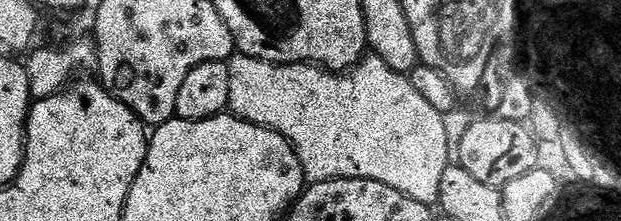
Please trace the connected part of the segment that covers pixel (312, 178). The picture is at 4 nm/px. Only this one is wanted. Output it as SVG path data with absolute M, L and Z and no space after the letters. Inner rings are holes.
M236 54L227 63L227 68L229 69L230 114L258 127L275 131L281 137L288 139L301 161L303 178L308 184L324 183L334 179L368 179L369 181L381 181L385 185L389 185L389 189L397 189L397 193L405 193L405 197L413 197L413 201L421 201L428 205L438 204L441 176L445 174L445 169L449 165L447 154L451 151L451 143L447 140L448 120L441 113L437 113L437 109L433 109L433 105L429 105L429 101L425 101L425 97L421 97L421 93L417 93L417 89L413 89L408 76L389 69L389 65L385 65L385 61L374 57L365 57L350 71L336 73L310 63L266 63L248 55Z

